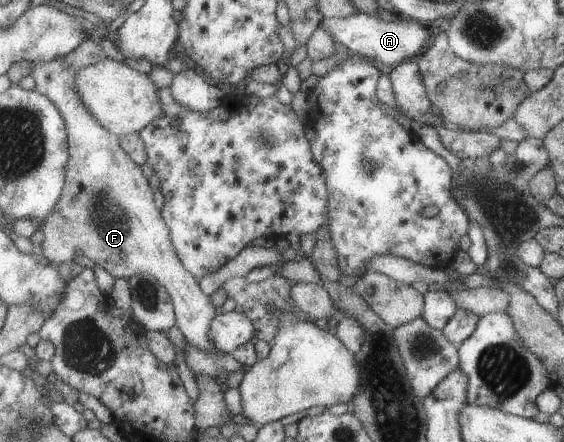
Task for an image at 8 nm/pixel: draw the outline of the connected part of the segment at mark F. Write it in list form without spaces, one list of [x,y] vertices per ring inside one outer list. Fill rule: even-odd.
[[[66,57],[54,61],[39,61],[34,64],[32,74],[35,88],[45,93],[59,107],[66,120],[68,140],[70,142],[70,162],[68,164],[66,186],[62,198],[51,211],[50,218],[43,225],[44,240],[40,253],[45,255],[57,266],[63,262],[73,265],[75,252],[84,253],[96,265],[103,267],[114,278],[128,278],[137,273],[152,273],[155,278],[169,291],[176,306],[177,326],[186,336],[186,340],[195,346],[208,350],[219,351],[210,338],[210,326],[215,320],[219,309],[209,302],[209,296],[201,288],[199,280],[193,276],[183,264],[174,245],[170,226],[166,223],[162,211],[155,206],[155,191],[147,176],[131,155],[125,152],[120,143],[121,137],[105,128],[95,118],[83,102],[77,88],[76,78],[81,69],[71,64]]]

